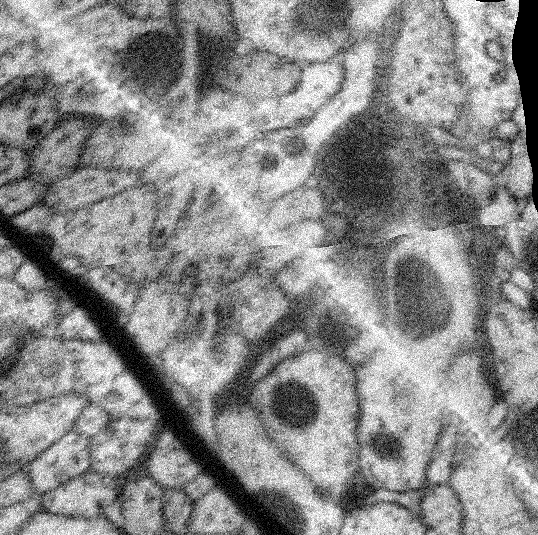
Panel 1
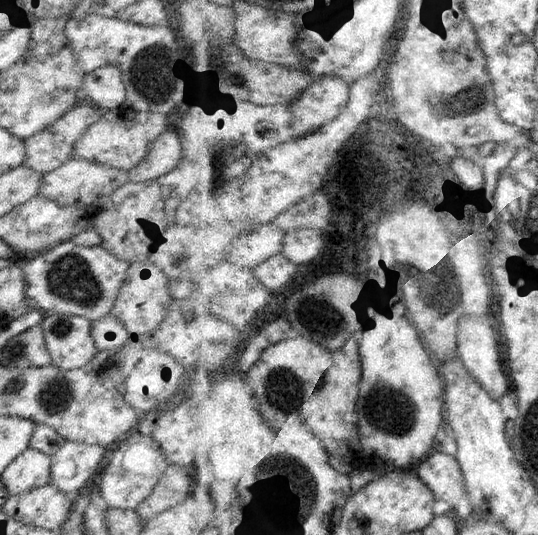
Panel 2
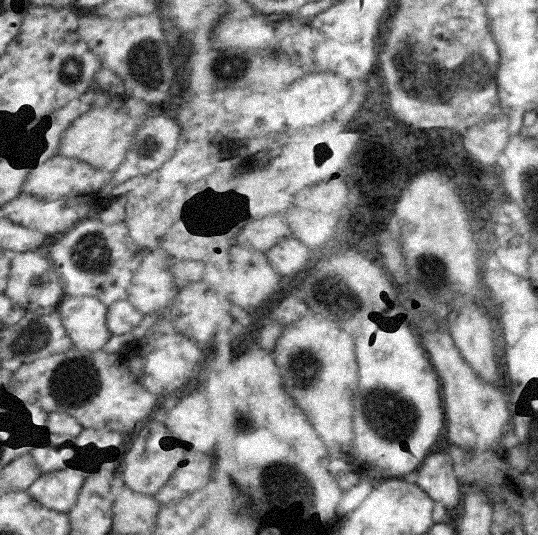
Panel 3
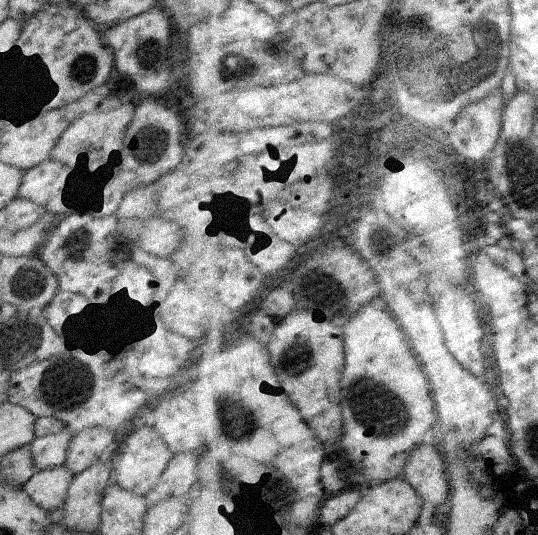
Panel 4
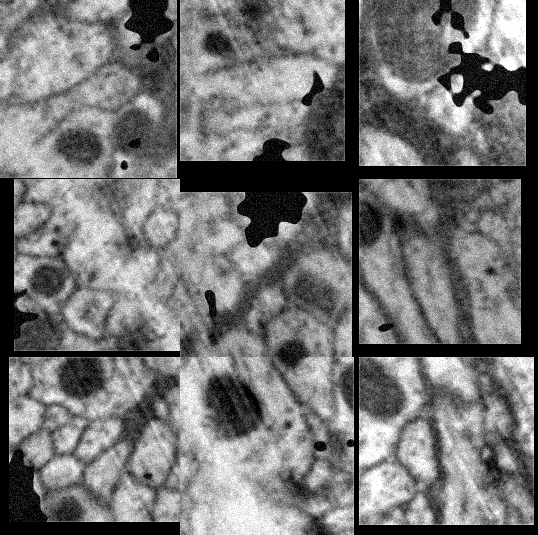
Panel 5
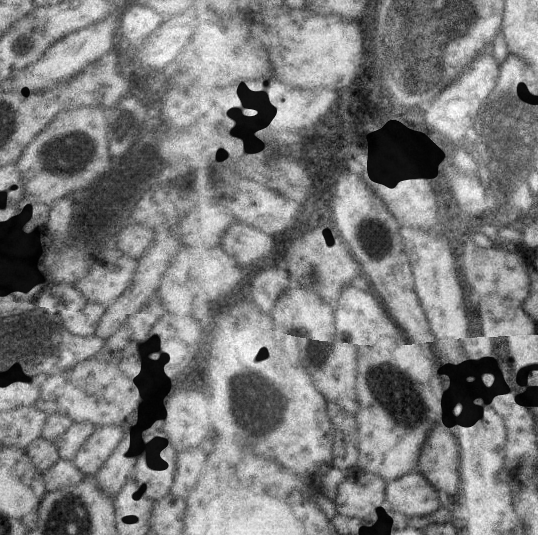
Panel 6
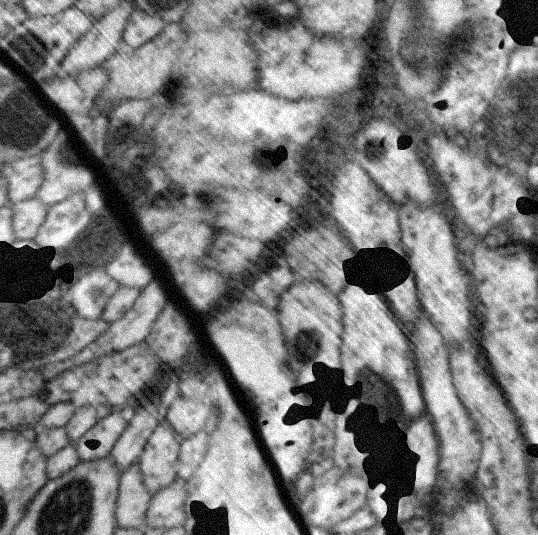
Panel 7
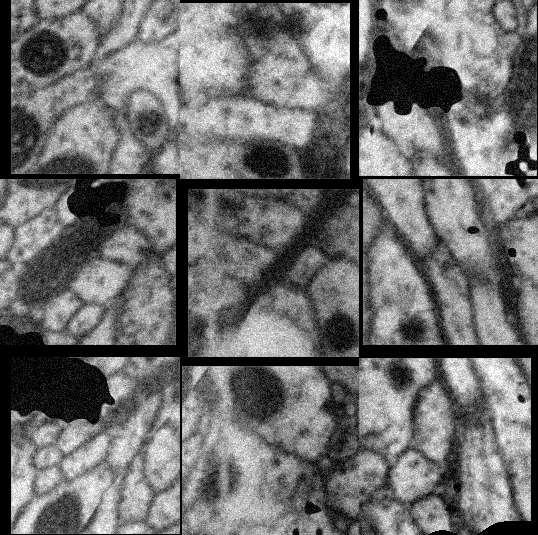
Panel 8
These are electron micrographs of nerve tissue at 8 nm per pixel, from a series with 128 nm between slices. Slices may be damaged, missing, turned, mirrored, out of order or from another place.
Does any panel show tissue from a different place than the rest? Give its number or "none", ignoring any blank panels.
none

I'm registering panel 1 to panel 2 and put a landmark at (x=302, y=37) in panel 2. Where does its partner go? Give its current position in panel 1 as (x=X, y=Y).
(x=290, y=29)

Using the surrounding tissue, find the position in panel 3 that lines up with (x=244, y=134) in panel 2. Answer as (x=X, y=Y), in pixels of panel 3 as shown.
(x=245, y=126)

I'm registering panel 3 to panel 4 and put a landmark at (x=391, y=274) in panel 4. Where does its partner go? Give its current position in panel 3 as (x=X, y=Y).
(x=401, y=272)

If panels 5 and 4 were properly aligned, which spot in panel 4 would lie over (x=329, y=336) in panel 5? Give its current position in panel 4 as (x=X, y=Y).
(x=340, y=328)

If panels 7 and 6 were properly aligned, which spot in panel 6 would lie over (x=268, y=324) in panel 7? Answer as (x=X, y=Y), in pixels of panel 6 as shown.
(x=269, y=314)

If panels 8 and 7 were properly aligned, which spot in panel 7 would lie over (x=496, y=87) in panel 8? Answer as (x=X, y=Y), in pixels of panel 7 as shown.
(x=482, y=106)

